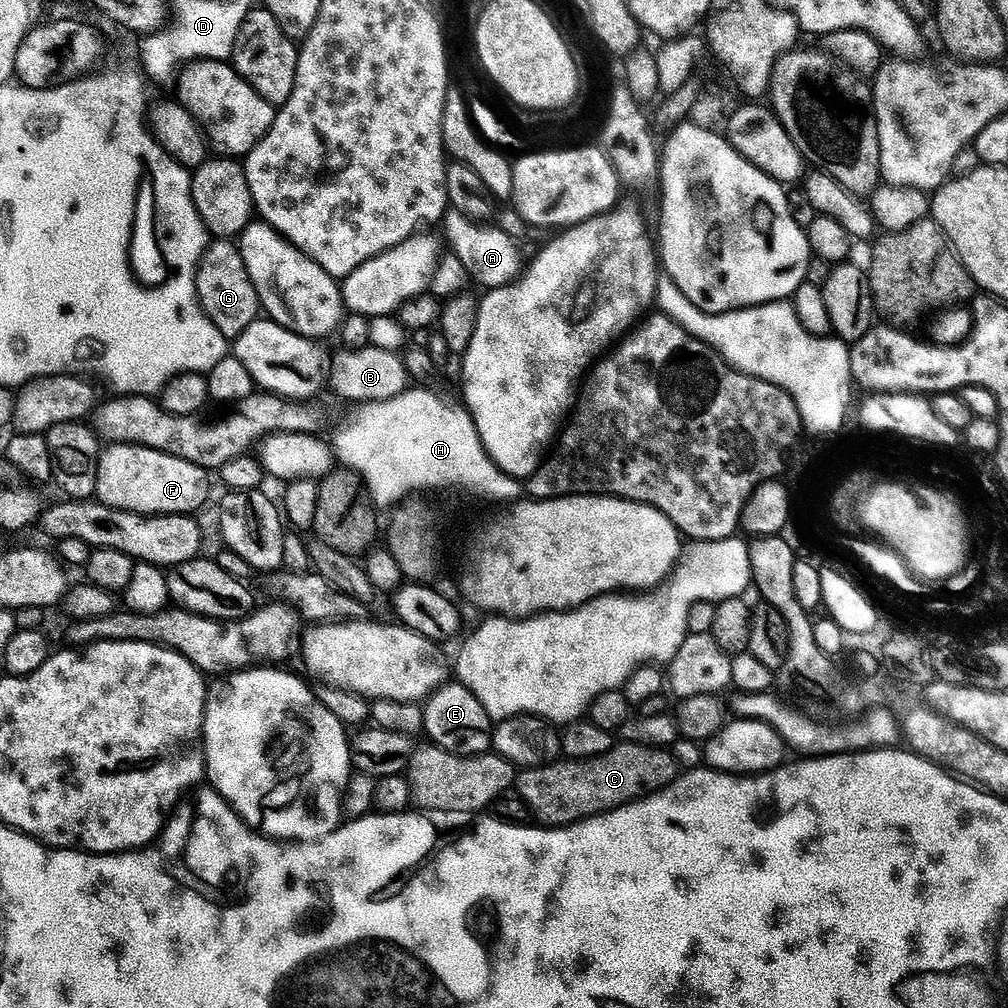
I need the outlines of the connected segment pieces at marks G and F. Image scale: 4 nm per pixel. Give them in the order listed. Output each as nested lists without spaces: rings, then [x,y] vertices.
[[[213,239],[205,248],[200,264],[196,267],[196,293],[202,310],[229,342],[234,342],[256,320],[261,319],[262,309],[258,290],[246,270],[239,247],[231,239]]]
[[[114,444],[100,454],[95,495],[101,504],[143,516],[192,516],[207,502],[210,472],[194,462],[137,444]]]

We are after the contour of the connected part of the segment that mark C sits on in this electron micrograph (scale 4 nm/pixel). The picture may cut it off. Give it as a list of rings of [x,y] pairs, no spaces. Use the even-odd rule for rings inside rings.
[[[617,743],[598,758],[569,760],[561,758],[540,768],[523,769],[516,777],[515,791],[537,816],[541,825],[566,828],[591,816],[601,816],[627,804],[633,804],[645,793],[660,792],[681,775],[682,767],[666,748],[647,748],[641,744]]]

